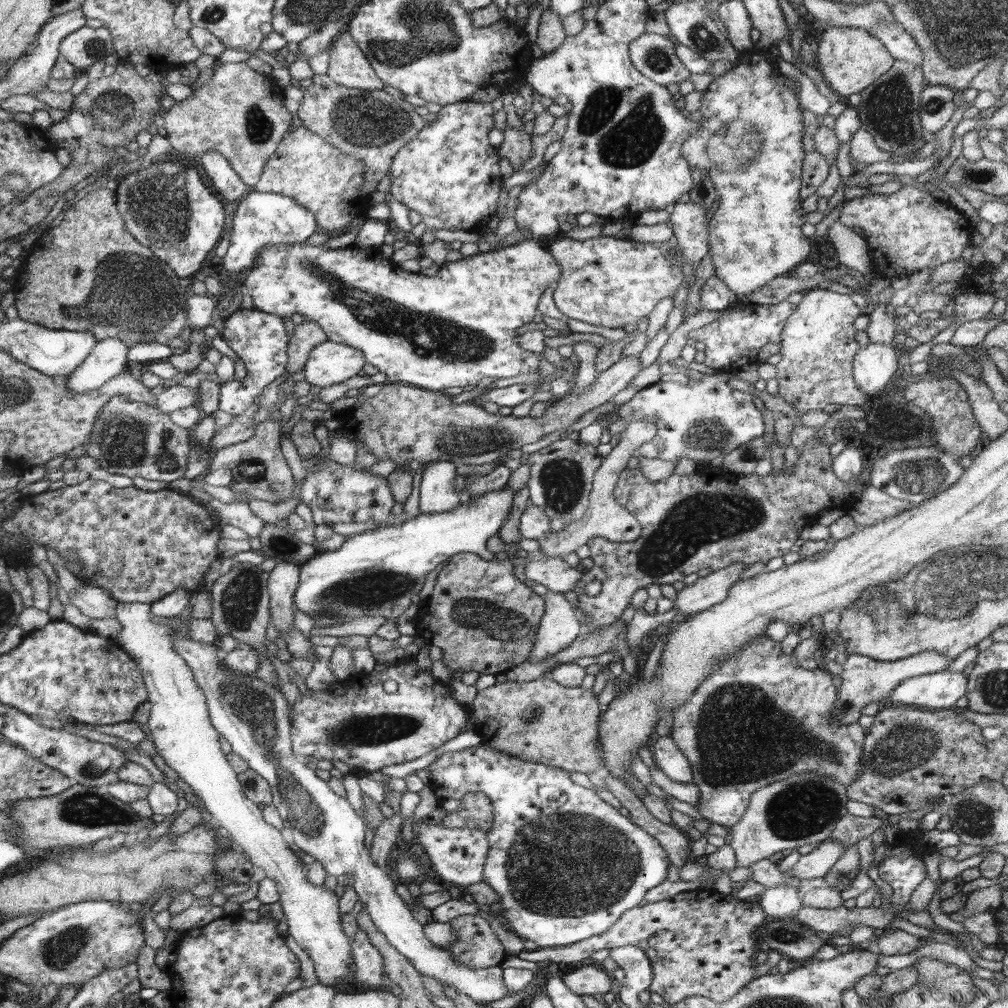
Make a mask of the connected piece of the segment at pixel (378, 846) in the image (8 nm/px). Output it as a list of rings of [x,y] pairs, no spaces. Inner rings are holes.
[[[396,812],[393,816],[384,817],[376,829],[371,848],[371,856],[378,867],[384,867],[388,856],[400,844],[401,827],[404,822],[402,813]]]

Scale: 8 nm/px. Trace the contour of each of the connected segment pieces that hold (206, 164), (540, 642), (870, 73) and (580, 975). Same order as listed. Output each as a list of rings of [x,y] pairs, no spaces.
[[[207,151],[202,154],[199,164],[212,180],[216,192],[222,194],[226,200],[240,200],[253,190],[253,187],[248,186],[233,170],[229,161],[218,152]]]
[[[548,591],[544,594],[546,614],[539,625],[534,648],[529,660],[544,662],[568,649],[583,634],[583,625],[576,608],[570,604],[564,593]]]
[[[830,27],[824,31],[816,55],[817,67],[822,77],[842,100],[871,86],[882,74],[888,72],[894,63],[891,53],[870,32],[850,28]]]
[[[585,965],[564,976],[568,989],[579,996],[602,994],[610,998],[613,978],[602,966]]]

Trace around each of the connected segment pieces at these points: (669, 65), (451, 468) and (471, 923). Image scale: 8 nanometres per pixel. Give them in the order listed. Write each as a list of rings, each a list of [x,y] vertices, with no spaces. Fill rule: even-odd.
[[[644,34],[630,45],[630,58],[633,65],[644,77],[656,84],[668,84],[689,80],[691,72],[676,57],[675,45],[667,36]]]
[[[438,461],[425,466],[420,486],[419,508],[422,514],[449,512],[461,503],[454,486],[457,466],[452,461]]]
[[[464,914],[450,922],[456,939],[448,945],[454,960],[471,970],[499,966],[508,958],[492,926],[479,915]]]

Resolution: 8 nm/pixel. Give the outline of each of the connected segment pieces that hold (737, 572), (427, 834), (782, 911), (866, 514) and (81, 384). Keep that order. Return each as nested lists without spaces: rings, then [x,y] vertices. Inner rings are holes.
[[[736,562],[727,568],[713,571],[697,582],[685,586],[677,592],[673,606],[678,610],[678,617],[687,616],[708,610],[728,598],[728,590],[741,582],[743,573],[749,569],[744,562]]]
[[[422,819],[414,826],[414,844],[420,844],[422,850],[430,857],[432,870],[439,877],[439,882],[446,886],[449,884],[457,885],[459,888],[483,882],[484,863],[488,857],[490,842],[487,832],[478,828],[456,828],[446,827],[439,824],[425,824]]]
[[[790,885],[767,888],[760,895],[759,905],[768,913],[770,919],[795,918],[803,907],[800,891]]]
[[[870,485],[865,489],[861,500],[848,511],[848,514],[856,525],[862,528],[893,517],[897,518],[902,512],[911,510],[914,506],[910,502],[891,498],[886,492]]]
[[[118,337],[100,340],[87,360],[68,375],[68,387],[74,393],[102,387],[106,381],[128,370],[128,350],[128,345]]]

